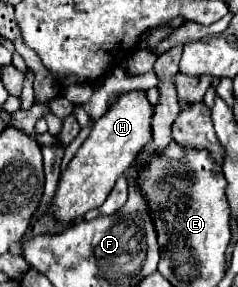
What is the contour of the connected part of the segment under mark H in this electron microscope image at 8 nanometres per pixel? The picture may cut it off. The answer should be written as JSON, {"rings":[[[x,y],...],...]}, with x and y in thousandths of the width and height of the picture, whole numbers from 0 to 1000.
{"rings":[[[555,314],[496,334],[496,355],[420,404],[378,453],[378,474],[328,516],[286,585],[261,599],[218,739],[252,767],[319,767],[370,732],[412,725],[479,655],[487,627],[529,606],[580,537],[630,502],[630,425],[647,404],[647,362],[622,355],[605,314]]]}

